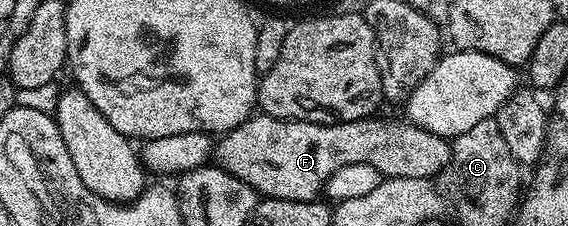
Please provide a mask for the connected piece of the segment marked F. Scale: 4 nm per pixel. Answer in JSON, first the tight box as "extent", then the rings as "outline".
{"extent":[215,113,453,203],"outline":[[[254,113],[244,119],[238,127],[224,132],[215,143],[215,163],[227,173],[239,177],[251,185],[258,196],[271,199],[286,199],[292,203],[312,203],[325,190],[325,183],[337,169],[343,169],[348,163],[369,161],[371,153],[382,146],[393,146],[393,151],[401,147],[401,155],[409,155],[409,177],[432,180],[441,174],[449,164],[453,152],[450,140],[436,135],[422,127],[414,127],[408,121],[402,123],[384,123],[381,117],[360,119],[354,123],[328,121],[329,123],[309,123],[300,119],[276,119],[264,113]]]}

